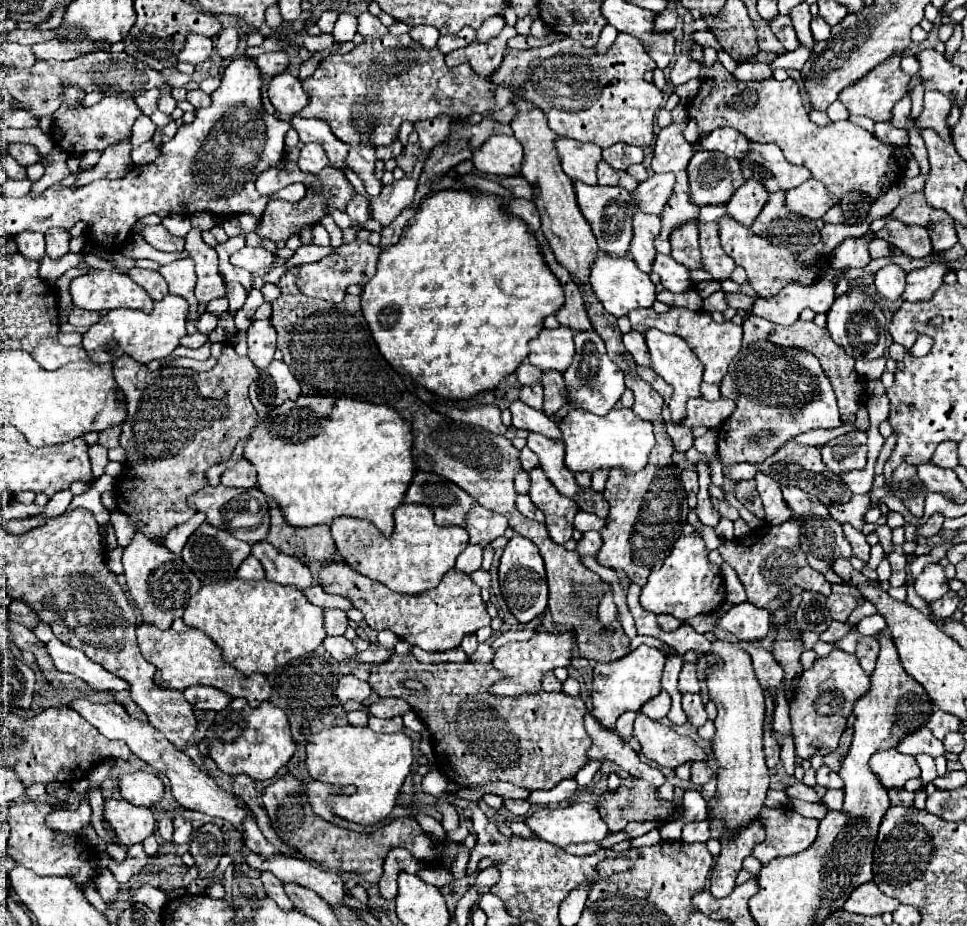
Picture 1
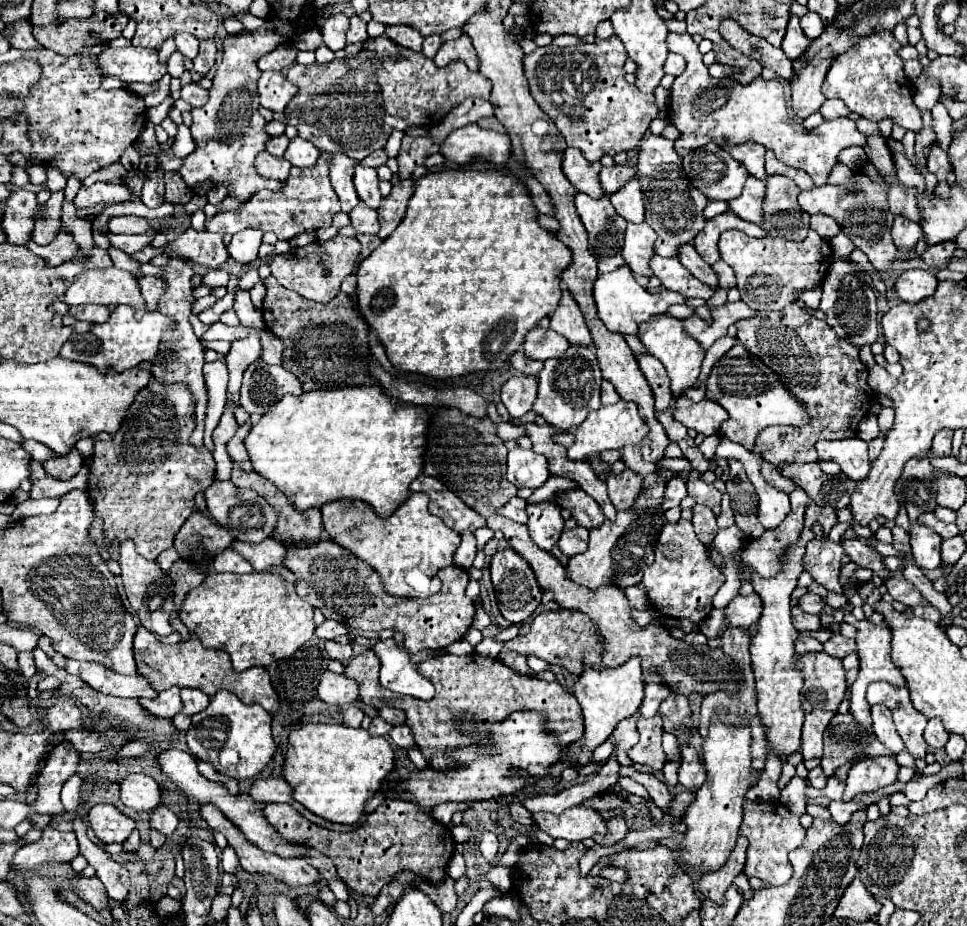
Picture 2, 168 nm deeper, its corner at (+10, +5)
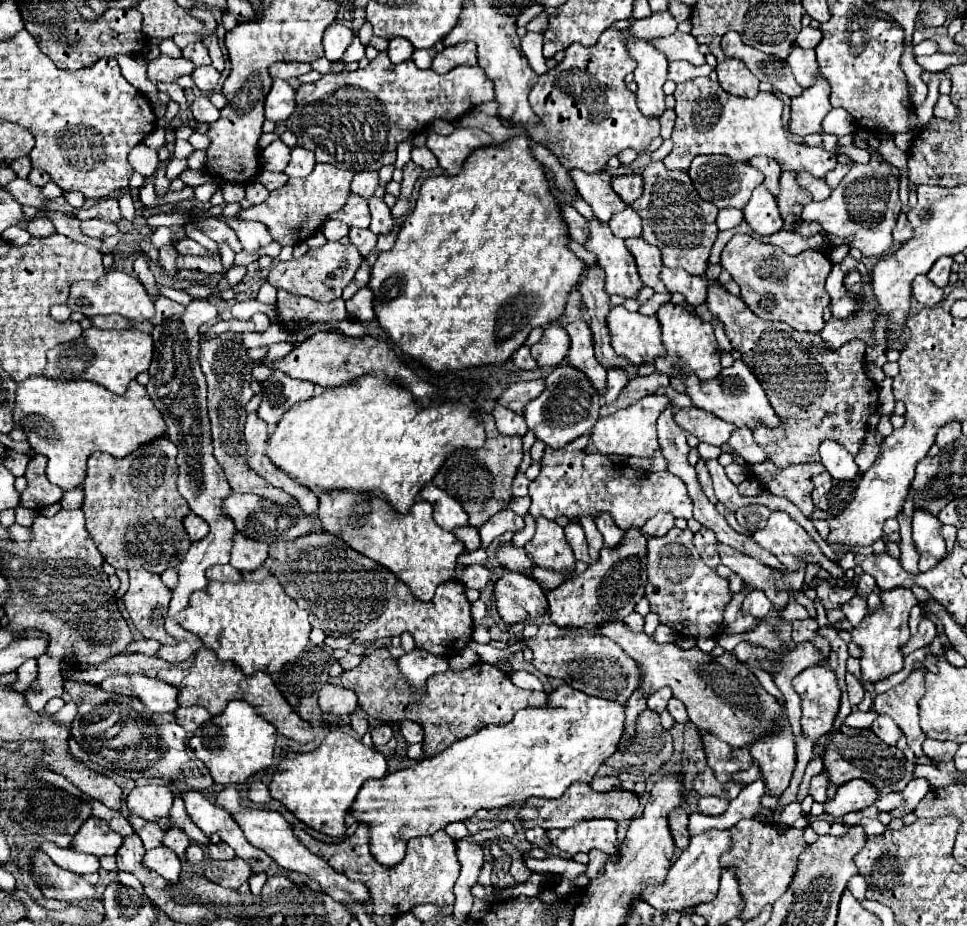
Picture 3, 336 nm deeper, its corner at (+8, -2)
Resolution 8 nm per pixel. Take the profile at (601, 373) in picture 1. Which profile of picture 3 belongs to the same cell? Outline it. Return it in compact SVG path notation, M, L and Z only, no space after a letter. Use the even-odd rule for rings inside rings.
M562 363L546 377L546 389L542 391L542 395L526 405L524 419L528 423L528 429L534 431L536 439L542 439L552 449L560 449L592 431L594 423L598 421L598 413L600 395L592 381L580 369L572 367L570 363Z

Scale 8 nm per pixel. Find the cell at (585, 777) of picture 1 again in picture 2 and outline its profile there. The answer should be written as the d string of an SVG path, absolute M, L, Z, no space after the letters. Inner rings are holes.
M608 738L604 744L600 744L600 746L598 746L598 750L594 750L592 760L594 760L594 762L606 762L606 760L610 758L612 750L614 750L614 742Z

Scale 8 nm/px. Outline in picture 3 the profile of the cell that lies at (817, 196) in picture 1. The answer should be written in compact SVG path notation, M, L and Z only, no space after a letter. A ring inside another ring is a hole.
M872 159L866 165L854 165L826 201L804 205L802 217L816 221L830 235L842 237L848 245L862 251L864 257L884 257L892 247L892 229L902 205L898 199L898 177L890 175L890 167Z

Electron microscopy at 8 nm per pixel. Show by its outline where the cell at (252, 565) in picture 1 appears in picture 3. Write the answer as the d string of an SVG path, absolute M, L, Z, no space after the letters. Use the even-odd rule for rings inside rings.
M214 565L212 569L208 569L208 579L214 581L242 581L242 571L234 569L232 565Z

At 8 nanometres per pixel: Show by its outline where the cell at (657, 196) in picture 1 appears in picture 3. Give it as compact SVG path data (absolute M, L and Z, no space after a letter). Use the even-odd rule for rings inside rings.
M628 205L628 217L616 217L612 215L612 219L608 221L612 233L620 239L628 239L628 237L640 237L642 235L642 219L640 215Z

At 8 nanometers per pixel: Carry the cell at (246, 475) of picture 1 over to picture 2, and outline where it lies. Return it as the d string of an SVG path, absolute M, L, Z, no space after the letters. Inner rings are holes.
M248 420L248 422L244 422L242 426L238 426L238 430L236 430L236 434L230 438L230 442L226 444L226 448L228 448L228 452L230 452L230 456L234 458L234 462L236 464L240 464L242 466L242 470L252 470L252 466L250 466L250 456L248 456L248 450L246 450L246 446L244 446L244 438L246 438L246 434L250 432L250 428L252 428L252 422Z

